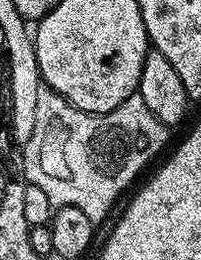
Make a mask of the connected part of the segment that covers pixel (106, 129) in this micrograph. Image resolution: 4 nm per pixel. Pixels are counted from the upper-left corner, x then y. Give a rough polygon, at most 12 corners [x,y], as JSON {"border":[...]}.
{"border":[[41,87],[23,179],[100,222],[169,129]]}

